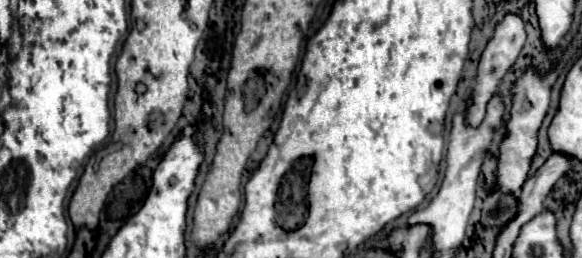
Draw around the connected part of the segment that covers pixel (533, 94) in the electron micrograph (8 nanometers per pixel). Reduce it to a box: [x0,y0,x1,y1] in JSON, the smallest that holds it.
[498,69,558,193]

